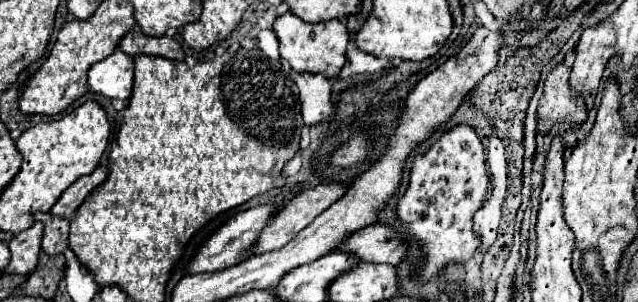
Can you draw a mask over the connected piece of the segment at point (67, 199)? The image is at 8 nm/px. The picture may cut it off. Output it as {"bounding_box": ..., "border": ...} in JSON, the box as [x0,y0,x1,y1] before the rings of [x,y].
{"bounding_box":[49,162,107,218],"border":[[[101,162],[95,172],[87,174],[87,176],[81,176],[79,180],[75,180],[75,184],[71,184],[63,196],[55,202],[55,206],[51,208],[49,214],[53,216],[63,216],[63,218],[71,218],[75,214],[75,210],[79,208],[79,204],[85,200],[85,196],[95,188],[99,186],[107,176],[107,168],[105,168],[105,162]]]}

